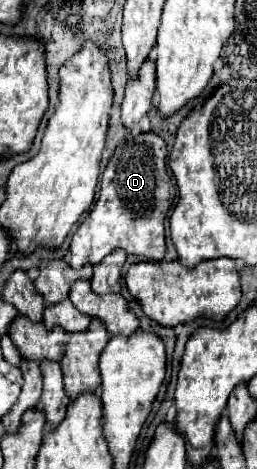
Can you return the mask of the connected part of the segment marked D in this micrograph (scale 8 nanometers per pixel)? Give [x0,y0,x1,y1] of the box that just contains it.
[71,132,173,266]

